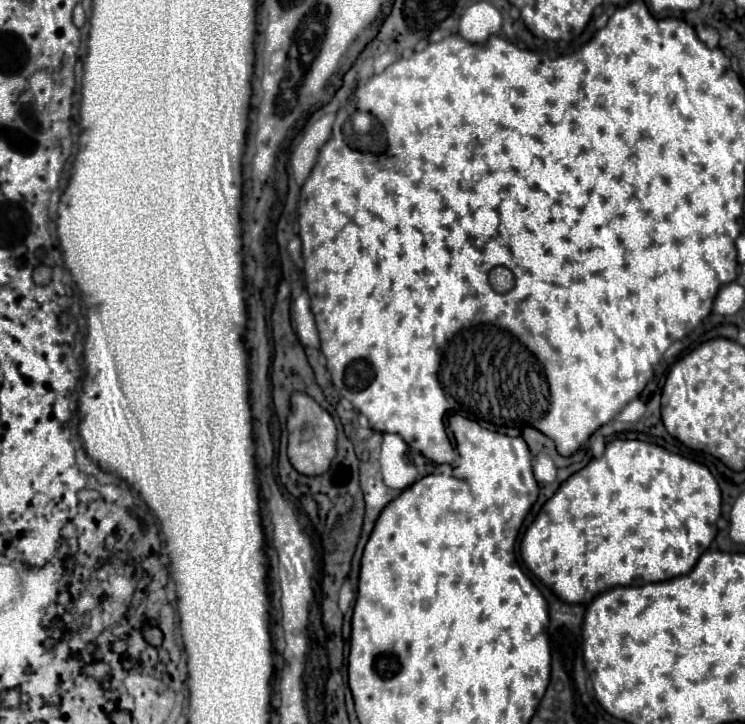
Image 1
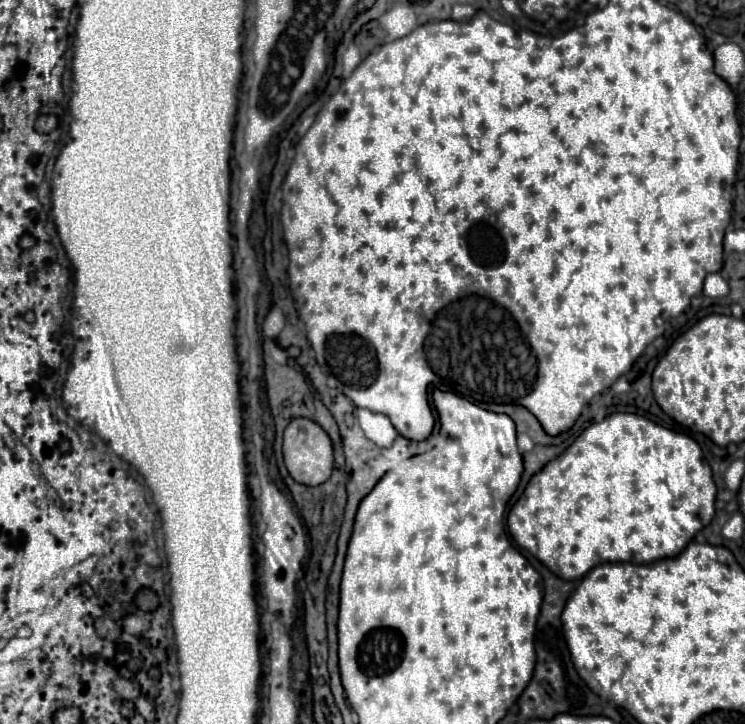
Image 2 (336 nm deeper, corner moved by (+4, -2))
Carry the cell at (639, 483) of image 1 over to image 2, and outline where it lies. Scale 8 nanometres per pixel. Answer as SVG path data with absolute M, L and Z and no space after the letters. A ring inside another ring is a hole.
M614 413L590 425L558 459L536 473L510 509L512 539L536 555L554 575L578 579L604 563L654 563L676 557L714 517L716 485L700 445L688 435L664 429L640 415Z

